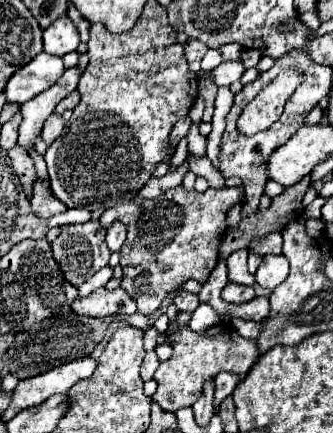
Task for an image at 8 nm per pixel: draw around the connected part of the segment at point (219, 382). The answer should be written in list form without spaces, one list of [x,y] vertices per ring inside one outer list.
[[[220,373],[216,379],[214,379],[214,411],[218,413],[218,403],[222,403],[222,399],[226,399],[228,395],[232,395],[234,387],[238,383],[238,375],[232,375],[232,373]]]

